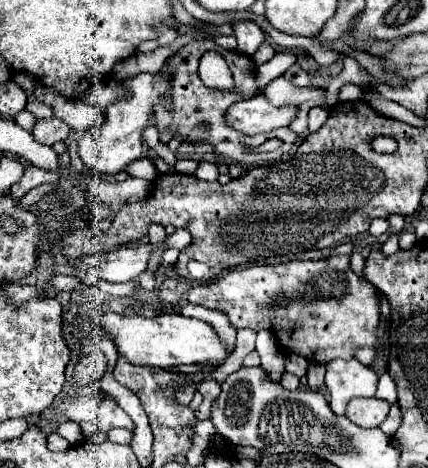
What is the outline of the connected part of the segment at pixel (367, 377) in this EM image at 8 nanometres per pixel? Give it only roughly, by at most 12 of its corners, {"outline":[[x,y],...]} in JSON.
{"outline":[[357,360],[327,364],[329,408],[375,396],[377,374]]}

